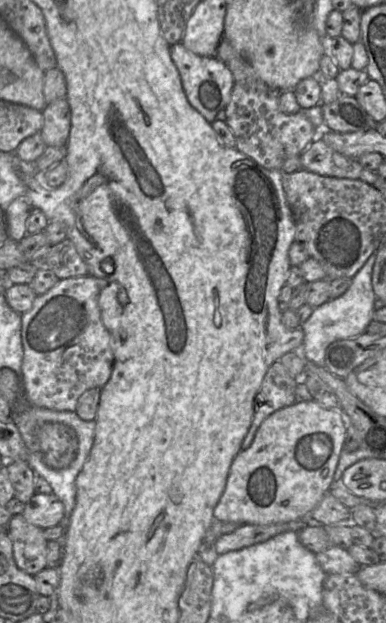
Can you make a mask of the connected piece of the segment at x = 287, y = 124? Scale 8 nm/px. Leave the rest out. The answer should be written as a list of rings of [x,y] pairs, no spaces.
[[[234,83],[225,108],[225,122],[236,139],[236,148],[264,168],[276,170],[281,170],[287,157],[301,155],[316,137],[316,127],[303,111],[287,114],[280,110],[280,92],[284,91],[255,92]]]

